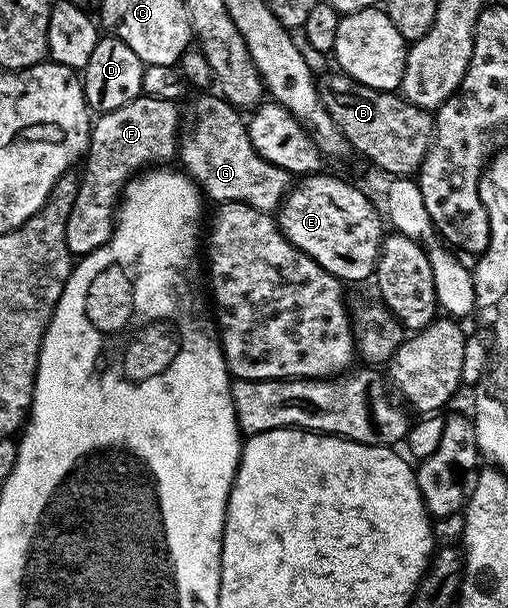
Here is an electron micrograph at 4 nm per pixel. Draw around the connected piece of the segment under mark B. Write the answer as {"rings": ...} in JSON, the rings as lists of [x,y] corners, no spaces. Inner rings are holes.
{"rings":[[[342,71],[331,72],[324,72],[318,78],[319,98],[323,101],[323,106],[329,111],[333,123],[337,123],[337,127],[346,139],[348,146],[354,152],[356,149],[361,156],[368,157],[377,168],[391,173],[387,175],[392,178],[411,177],[418,174],[419,165],[425,159],[431,141],[435,138],[434,116],[428,110],[409,103],[398,92],[383,93],[379,89],[365,87],[365,83],[357,83],[357,79],[348,77]]]}

